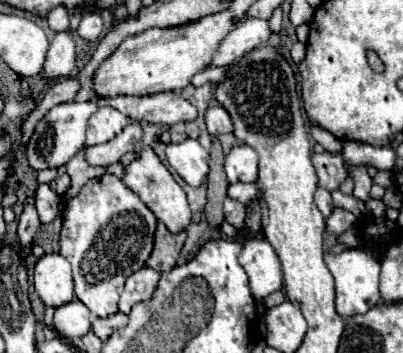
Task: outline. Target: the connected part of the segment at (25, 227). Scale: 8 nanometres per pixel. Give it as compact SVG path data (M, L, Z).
M27 196L23 202L23 210L19 216L19 228L17 228L17 236L19 236L19 244L21 244L21 252L23 256L29 254L29 248L33 244L33 236L35 230L39 228L39 216L35 210L35 196Z

